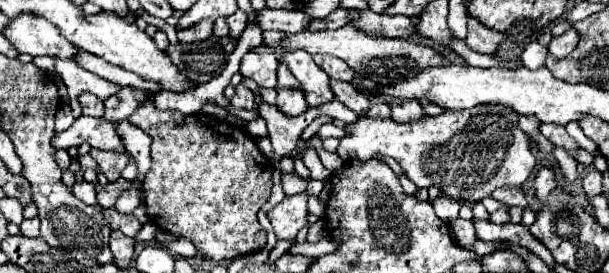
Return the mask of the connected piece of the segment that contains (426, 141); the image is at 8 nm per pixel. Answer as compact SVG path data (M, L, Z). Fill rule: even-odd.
M476 105L472 109L464 109L458 113L444 111L434 117L420 117L418 121L410 123L396 123L392 119L380 119L380 117L360 117L358 123L346 125L348 135L340 139L338 155L348 159L360 159L368 161L376 153L388 155L400 163L400 167L406 171L408 179L418 187L438 187L442 189L442 195L450 199L458 199L458 203L478 203L482 197L490 197L492 189L504 187L504 185L522 185L528 175L532 173L536 159L530 151L528 135L518 127L518 113L504 105Z

